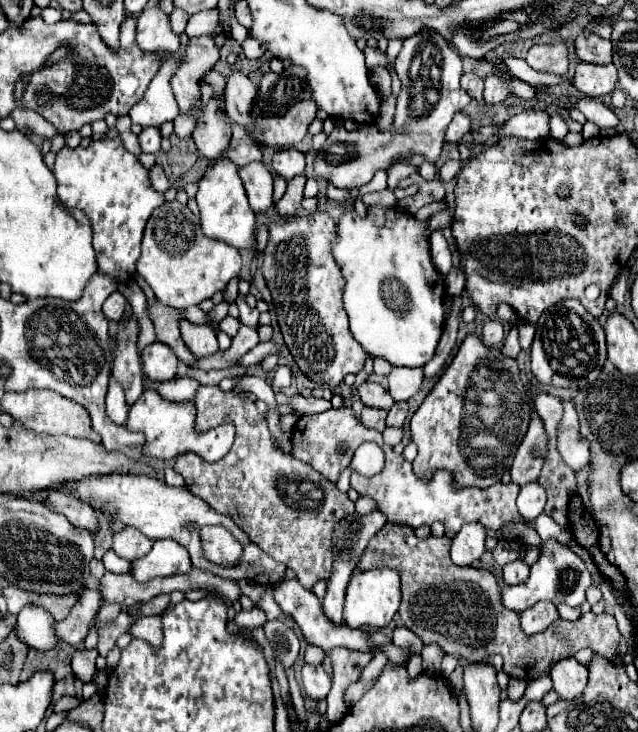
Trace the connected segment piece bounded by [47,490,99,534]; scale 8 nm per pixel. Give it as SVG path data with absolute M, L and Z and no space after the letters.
M49 490L47 506L49 506L49 510L67 516L67 520L77 528L89 530L93 534L99 530L99 516L93 510L93 506L87 502L81 502L69 494L59 492L59 490Z

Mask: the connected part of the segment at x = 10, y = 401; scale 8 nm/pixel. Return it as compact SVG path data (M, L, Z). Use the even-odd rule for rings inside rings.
M29 390L25 394L17 392L5 392L1 396L1 408L3 412L11 414L17 422L21 422L25 428L37 432L37 434L65 434L73 438L87 438L95 444L101 444L101 436L91 428L91 420L77 402L65 400L63 396L51 392L51 390Z

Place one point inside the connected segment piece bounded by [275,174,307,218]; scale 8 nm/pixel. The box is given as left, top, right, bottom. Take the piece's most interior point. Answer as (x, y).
(291, 202)

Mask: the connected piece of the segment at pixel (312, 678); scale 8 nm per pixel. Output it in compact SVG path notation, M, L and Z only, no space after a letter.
M305 664L301 674L303 674L303 688L305 688L307 696L311 696L315 700L323 700L329 694L331 678L323 670L323 666L309 666L309 664Z

